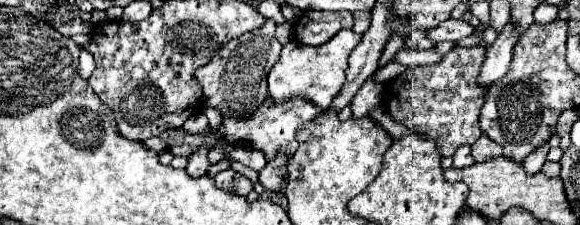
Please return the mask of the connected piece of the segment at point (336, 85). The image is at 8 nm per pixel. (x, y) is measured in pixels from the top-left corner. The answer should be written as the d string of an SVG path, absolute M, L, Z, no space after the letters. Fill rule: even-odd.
M341 30L335 34L333 40L321 44L321 46L305 46L301 42L291 42L289 46L283 46L281 60L273 70L269 72L269 96L277 102L285 98L309 98L319 108L327 110L333 102L333 98L339 94L339 90L345 84L345 72L349 68L349 54L351 50L361 42L361 34L353 30Z

